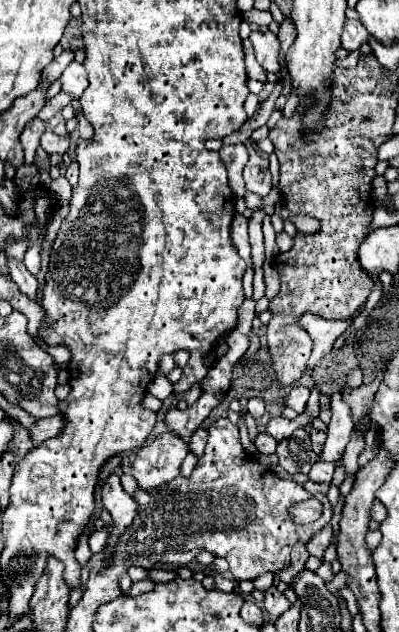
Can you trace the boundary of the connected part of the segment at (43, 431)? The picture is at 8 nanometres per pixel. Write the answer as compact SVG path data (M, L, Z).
M58 414L58 416L54 416L54 418L36 420L34 426L32 426L28 432L30 432L30 438L32 438L34 446L38 446L38 444L42 444L42 442L48 440L48 438L58 436L60 430L62 430L62 426L64 426L64 416Z

